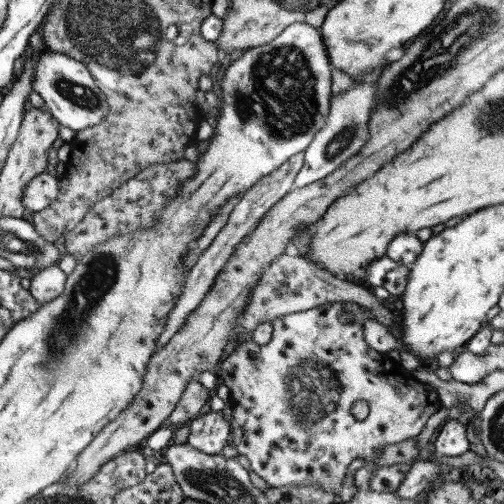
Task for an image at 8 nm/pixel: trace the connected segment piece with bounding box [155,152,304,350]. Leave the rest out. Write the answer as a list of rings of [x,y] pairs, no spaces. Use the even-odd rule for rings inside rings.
[[[303,152],[293,154],[293,156],[285,160],[283,164],[280,164],[279,168],[270,172],[270,174],[262,176],[259,182],[256,182],[253,187],[243,192],[243,196],[241,196],[241,199],[233,206],[233,209],[227,216],[226,224],[217,232],[209,246],[199,254],[195,264],[189,269],[186,275],[185,285],[183,285],[183,289],[181,289],[182,293],[168,314],[163,332],[155,341],[156,350],[159,350],[169,338],[181,328],[187,315],[198,306],[199,301],[206,295],[209,288],[211,288],[211,284],[215,282],[215,276],[218,275],[220,268],[223,268],[223,265],[227,262],[227,259],[238,245],[238,242],[252,230],[252,226],[259,222],[268,209],[275,205],[280,198],[283,198],[284,194],[291,191],[294,178],[301,168],[303,159]]]

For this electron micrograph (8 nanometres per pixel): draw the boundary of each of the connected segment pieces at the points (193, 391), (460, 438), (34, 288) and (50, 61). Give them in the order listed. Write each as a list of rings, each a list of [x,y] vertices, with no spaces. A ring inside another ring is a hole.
[[[196,378],[191,379],[183,389],[175,408],[169,413],[171,424],[188,422],[197,415],[209,411],[208,398],[213,390],[207,390]]]
[[[452,418],[443,423],[435,442],[433,442],[434,456],[459,456],[463,452],[467,452],[469,442],[465,435],[465,427],[459,421]]]
[[[56,265],[39,269],[29,278],[27,291],[40,304],[53,300],[63,291],[66,275]]]
[[[48,50],[33,53],[29,60],[33,66],[32,91],[43,99],[44,108],[60,126],[77,132],[99,124],[106,116],[109,108],[107,96],[96,86],[84,64],[70,56]]]

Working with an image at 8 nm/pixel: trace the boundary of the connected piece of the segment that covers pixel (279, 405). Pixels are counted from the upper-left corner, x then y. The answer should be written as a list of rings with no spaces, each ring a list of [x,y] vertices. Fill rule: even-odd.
[[[343,301],[326,302],[325,304],[320,304],[309,310],[294,312],[276,318],[271,322],[271,336],[265,344],[260,345],[251,338],[245,338],[245,340],[239,341],[235,346],[230,347],[219,361],[215,372],[219,382],[227,386],[229,390],[228,405],[230,407],[231,419],[228,421],[228,425],[230,426],[232,445],[235,446],[235,450],[239,455],[245,456],[249,461],[248,470],[251,470],[253,474],[257,474],[259,478],[263,478],[269,487],[289,488],[317,485],[319,489],[327,490],[327,492],[331,490],[331,493],[335,494],[335,498],[337,498],[338,494],[341,494],[341,484],[345,476],[346,468],[351,464],[353,458],[362,458],[363,462],[371,467],[374,464],[374,458],[378,458],[378,454],[380,454],[386,446],[415,438],[421,432],[421,429],[424,427],[424,424],[431,414],[442,413],[438,399],[439,393],[435,387],[429,383],[417,381],[408,370],[401,367],[400,363],[393,362],[384,354],[367,346],[363,338],[362,326],[364,321],[369,320],[369,311],[358,304]],[[344,310],[351,313],[352,322],[343,323],[342,319],[339,317],[339,314]],[[250,353],[255,354],[255,359],[249,358]],[[355,400],[363,400],[363,402],[368,403],[368,415],[362,421],[354,419],[349,411]]]

